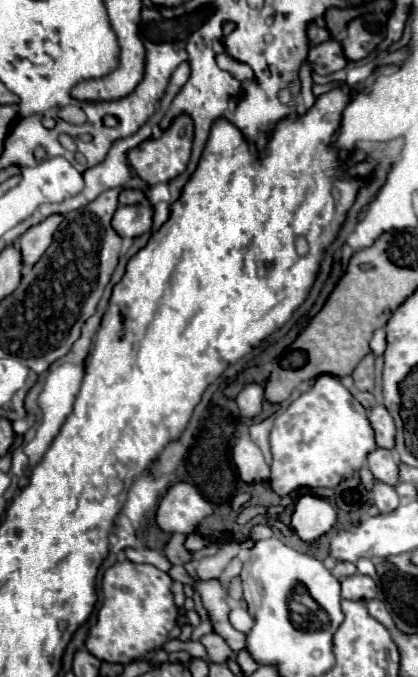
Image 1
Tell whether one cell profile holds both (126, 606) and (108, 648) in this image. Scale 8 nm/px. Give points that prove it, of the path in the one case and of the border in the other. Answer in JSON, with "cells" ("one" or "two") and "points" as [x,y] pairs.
{"cells":"one","points":[[126,640]]}

